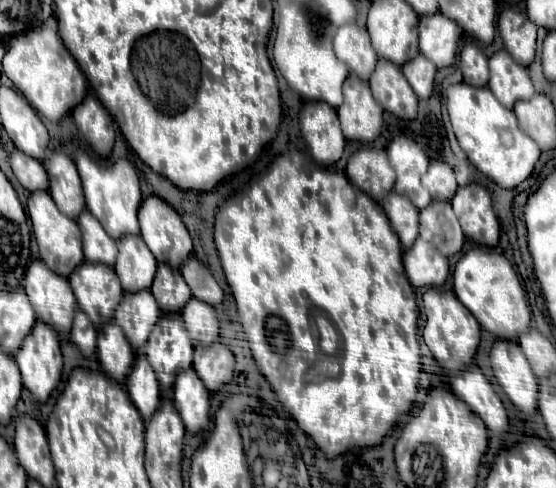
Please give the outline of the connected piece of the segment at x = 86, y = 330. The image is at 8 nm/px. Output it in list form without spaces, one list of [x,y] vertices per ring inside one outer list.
[[[77,310],[75,320],[73,320],[73,330],[71,330],[71,340],[77,344],[77,348],[81,350],[81,354],[85,358],[95,356],[95,340],[97,340],[97,330],[93,328],[93,324],[89,322],[89,318]]]

